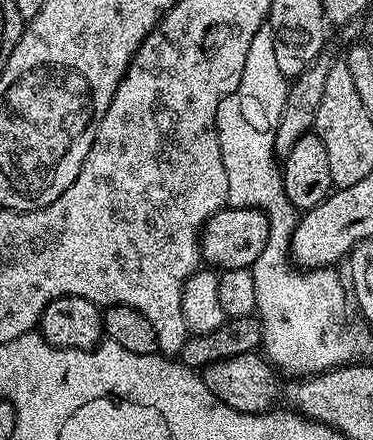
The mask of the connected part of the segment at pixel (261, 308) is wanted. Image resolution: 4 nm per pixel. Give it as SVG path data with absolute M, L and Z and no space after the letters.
M263 25L260 29L256 29L256 37L252 37L252 45L248 45L248 61L244 61L244 77L240 77L240 85L228 97L224 97L224 101L220 101L218 106L218 116L216 117L216 127L218 129L218 140L220 141L220 153L224 157L224 169L228 173L228 203L232 207L254 207L257 211L263 211L268 217L268 245L264 245L264 253L260 253L260 257L256 257L252 272L255 279L256 291L256 315L262 325L262 342L261 350L264 352L265 358L279 372L291 371L294 377L309 377L316 375L320 371L328 371L332 367L340 367L351 362L350 359L354 355L354 347L350 344L350 335L346 332L346 299L348 303L348 291L342 288L342 283L338 280L337 270L334 269L296 269L292 262L290 254L290 238L294 232L294 227L298 224L299 216L296 209L288 201L288 197L282 191L282 172L279 164L276 162L274 153L274 142L276 141L276 125L280 121L280 117L284 113L284 101L286 100L286 92L288 90L288 80L284 73L280 73L280 65L276 65L276 41L274 34L269 25Z

